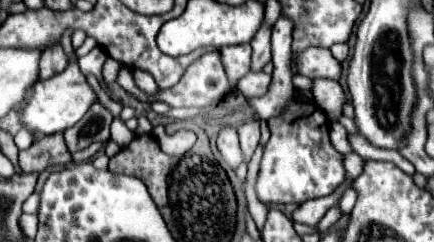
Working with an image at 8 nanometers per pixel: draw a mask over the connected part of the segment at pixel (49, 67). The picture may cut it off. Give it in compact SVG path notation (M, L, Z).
M59 42L47 46L41 56L41 78L53 78L55 74L61 74L61 70L65 70L67 64L67 54L63 52Z

